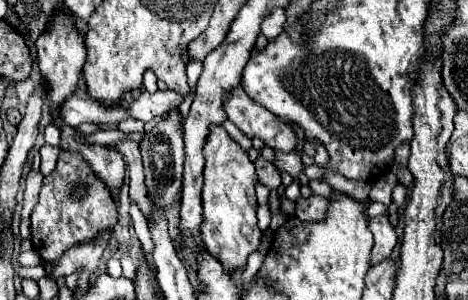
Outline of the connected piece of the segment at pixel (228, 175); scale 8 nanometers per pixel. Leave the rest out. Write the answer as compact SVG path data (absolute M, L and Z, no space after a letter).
M217 124L209 126L209 134L203 146L203 156L205 156L205 170L203 170L203 188L201 188L201 200L203 200L201 238L207 250L213 256L217 256L227 270L235 272L237 268L245 266L247 256L257 250L263 234L257 226L257 214L255 214L257 210L255 166L249 160L247 152L243 152L241 146L235 140L231 140L225 128Z

